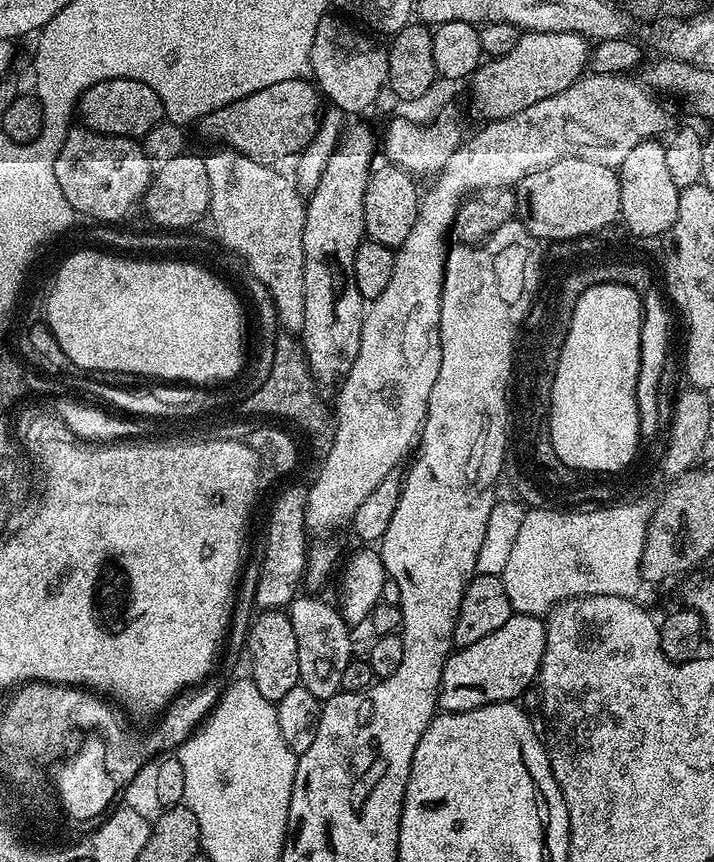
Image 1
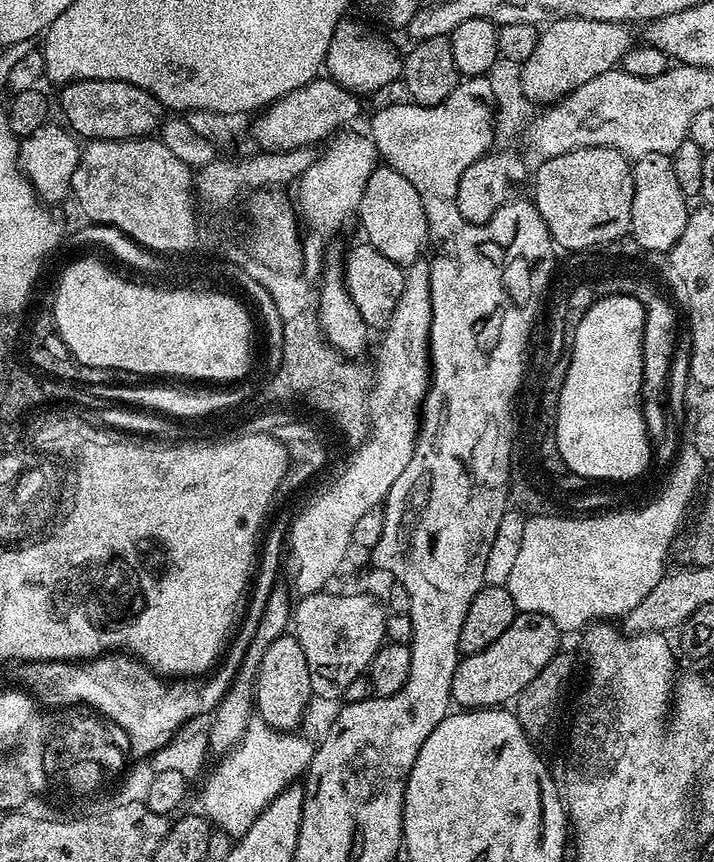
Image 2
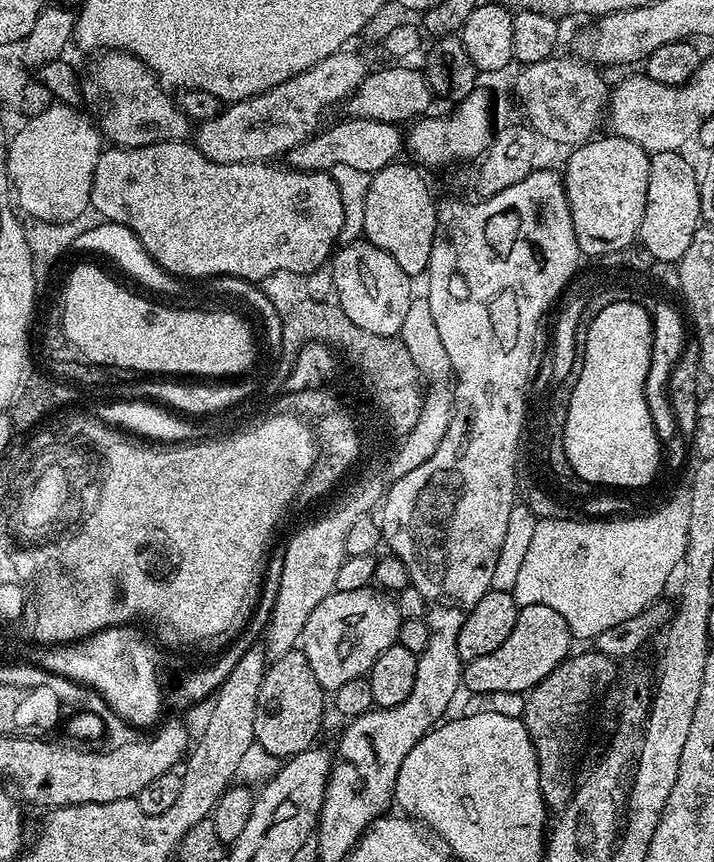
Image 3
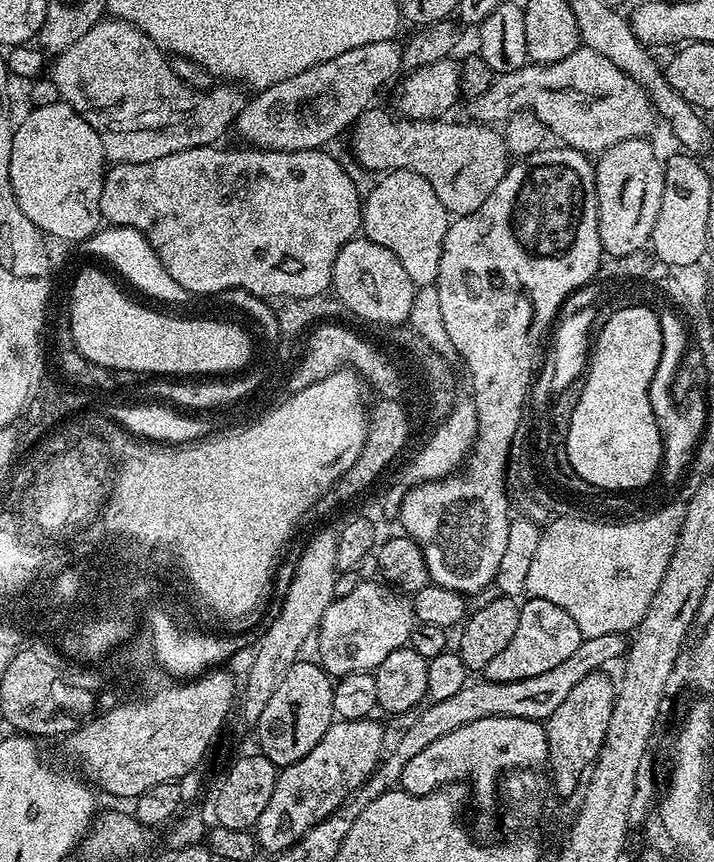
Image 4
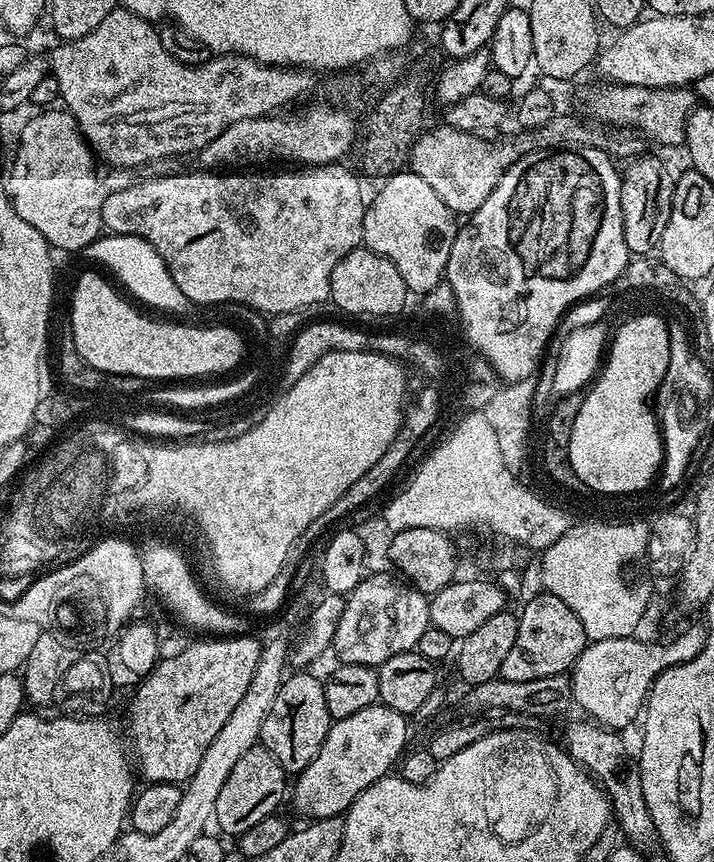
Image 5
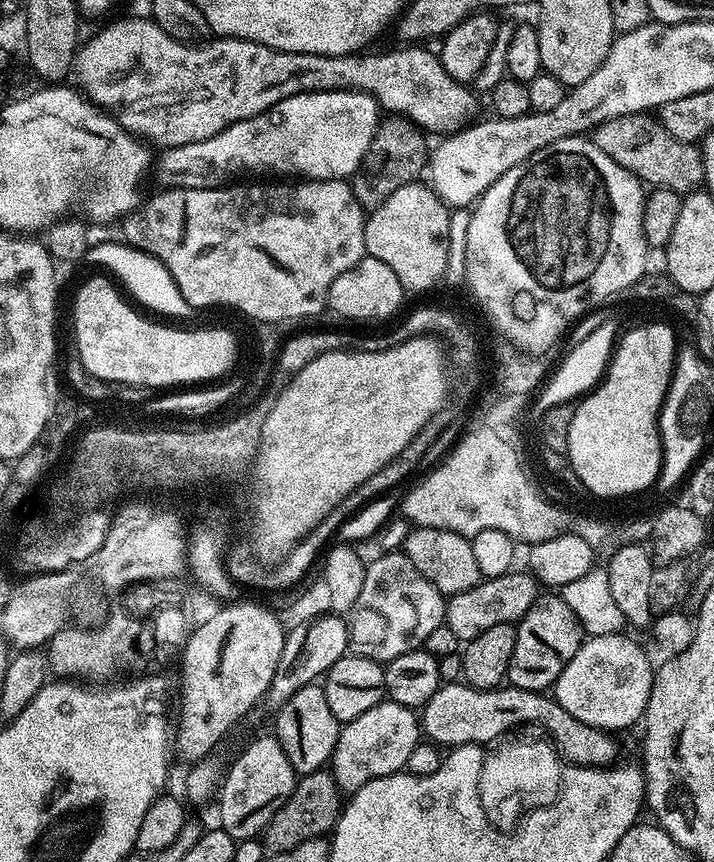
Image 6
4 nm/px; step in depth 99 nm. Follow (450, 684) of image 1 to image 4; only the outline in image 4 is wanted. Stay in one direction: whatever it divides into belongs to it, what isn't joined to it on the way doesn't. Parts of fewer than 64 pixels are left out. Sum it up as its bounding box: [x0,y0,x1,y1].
[482,598,581,682]

